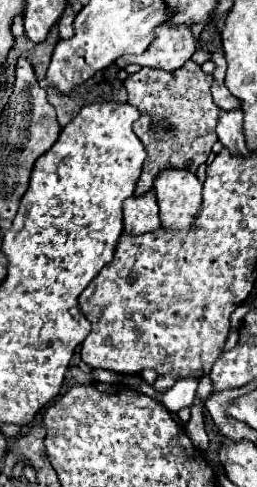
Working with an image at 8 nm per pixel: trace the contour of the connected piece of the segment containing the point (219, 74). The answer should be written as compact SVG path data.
M215 49L211 53L211 61L215 63L215 71L213 71L213 85L211 85L211 91L213 91L213 101L215 105L219 105L219 109L223 111L233 111L233 109L239 109L239 101L225 89L225 55L223 51Z

